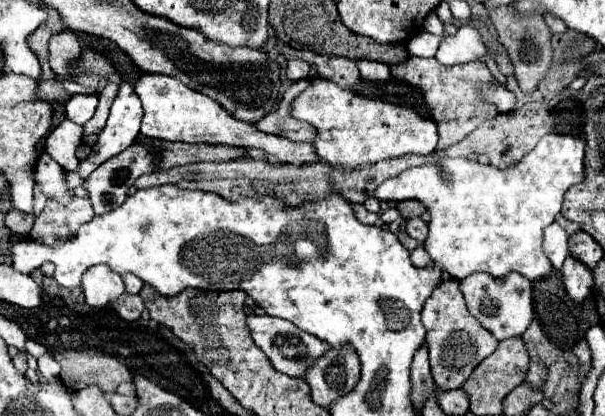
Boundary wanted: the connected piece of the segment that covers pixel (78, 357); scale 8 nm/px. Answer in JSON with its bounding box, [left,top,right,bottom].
[55,350,133,392]

